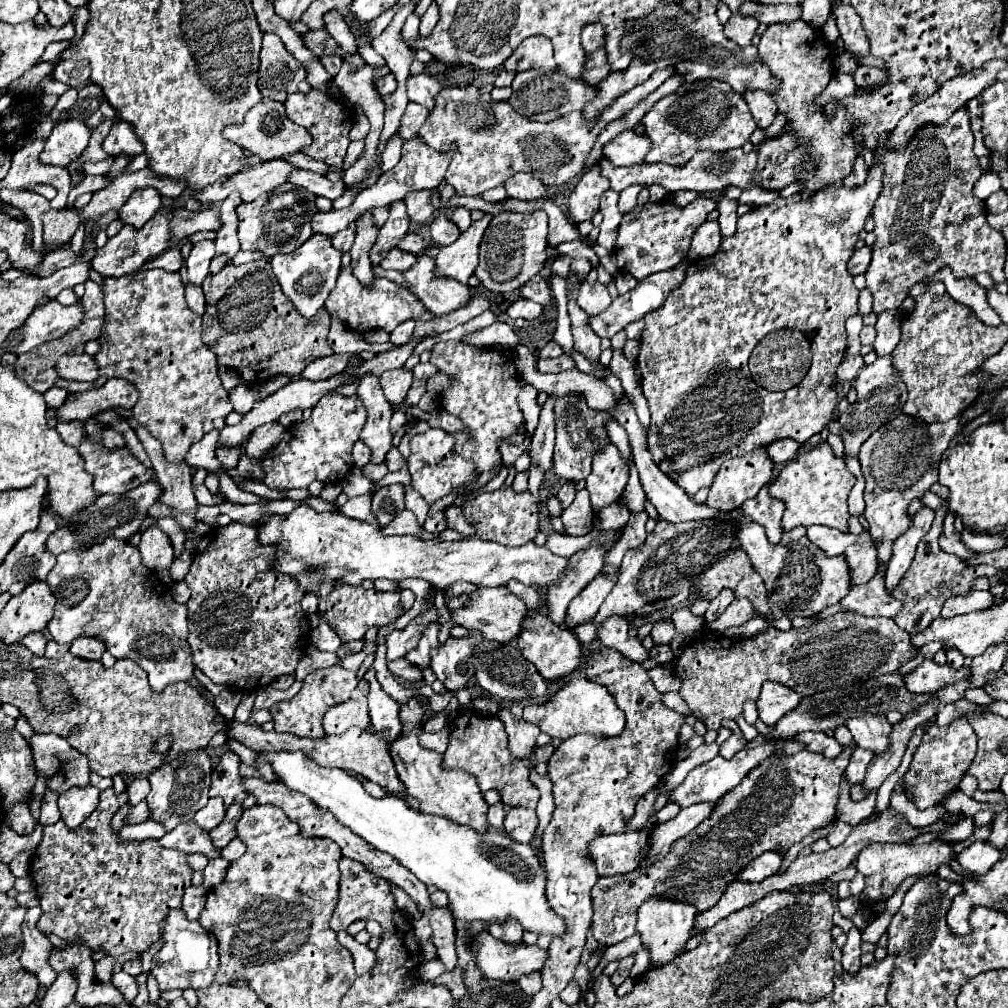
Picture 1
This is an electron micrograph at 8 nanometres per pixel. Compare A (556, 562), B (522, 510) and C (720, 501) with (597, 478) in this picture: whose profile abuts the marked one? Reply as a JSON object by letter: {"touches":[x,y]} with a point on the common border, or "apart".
{"A":"apart","B":"apart","C":"apart"}

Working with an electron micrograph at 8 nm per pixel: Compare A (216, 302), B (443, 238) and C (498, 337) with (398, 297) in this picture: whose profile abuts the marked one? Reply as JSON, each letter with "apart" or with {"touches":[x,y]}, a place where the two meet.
{"A":{"touches":[327,311]},"B":"apart","C":"apart"}

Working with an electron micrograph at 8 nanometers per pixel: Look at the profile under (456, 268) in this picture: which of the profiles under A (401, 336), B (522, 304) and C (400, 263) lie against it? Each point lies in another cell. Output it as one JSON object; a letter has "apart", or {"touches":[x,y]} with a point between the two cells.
{"A":"apart","B":"apart","C":"apart"}

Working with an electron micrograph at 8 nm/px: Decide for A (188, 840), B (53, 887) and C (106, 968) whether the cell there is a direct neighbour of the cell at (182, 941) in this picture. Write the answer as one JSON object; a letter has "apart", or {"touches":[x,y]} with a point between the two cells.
{"A":"apart","B":{"touches":[164,918]},"C":"apart"}

